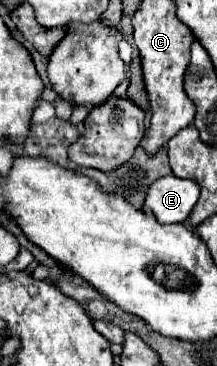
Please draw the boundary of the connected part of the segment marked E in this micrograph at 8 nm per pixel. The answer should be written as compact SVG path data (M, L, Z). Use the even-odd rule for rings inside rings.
M166 175L148 187L144 207L148 207L160 223L184 223L198 197L200 187L196 187L196 183Z

